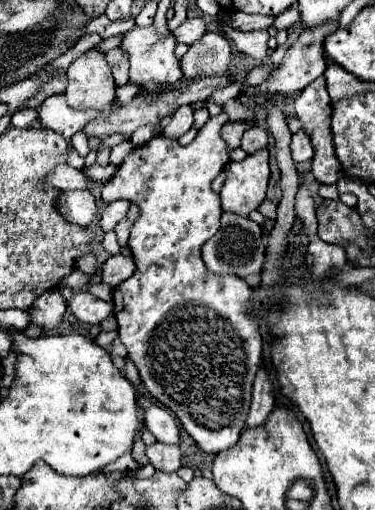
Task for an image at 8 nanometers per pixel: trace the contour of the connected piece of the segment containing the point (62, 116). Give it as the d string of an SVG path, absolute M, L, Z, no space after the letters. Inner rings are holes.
M50 95L38 107L38 119L44 127L64 135L64 139L72 139L76 131L80 131L86 123L94 119L108 119L120 107L118 101L108 105L106 109L74 109L66 103L66 95Z

